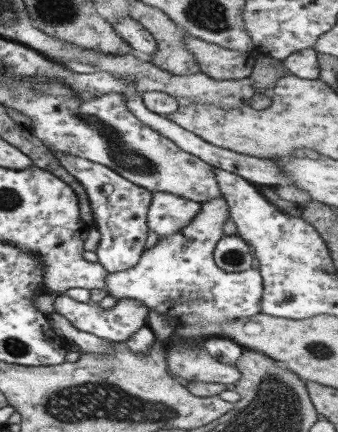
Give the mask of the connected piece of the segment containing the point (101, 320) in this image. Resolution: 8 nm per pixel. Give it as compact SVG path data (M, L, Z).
M57 294L55 297L53 311L59 314L61 319L68 320L74 329L92 333L110 342L125 342L130 339L132 333L136 333L140 327L146 325L148 315L148 307L130 297L118 298L112 301L108 308L104 308L94 303L80 303L64 294Z

